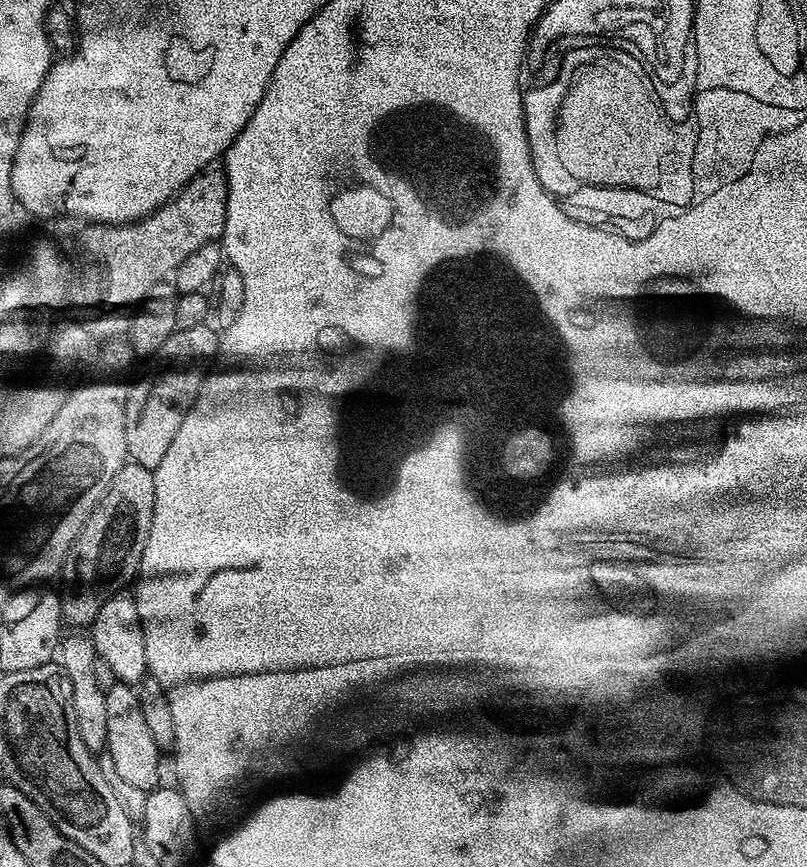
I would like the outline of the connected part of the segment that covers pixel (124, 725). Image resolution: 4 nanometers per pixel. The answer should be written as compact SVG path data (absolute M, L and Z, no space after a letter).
M117 682L114 687L106 691L107 729L106 751L114 762L118 774L127 778L131 784L138 786L138 790L149 793L153 788L161 787L160 756L162 749L156 745L146 726L146 718L142 718L140 698L137 689L131 684Z

